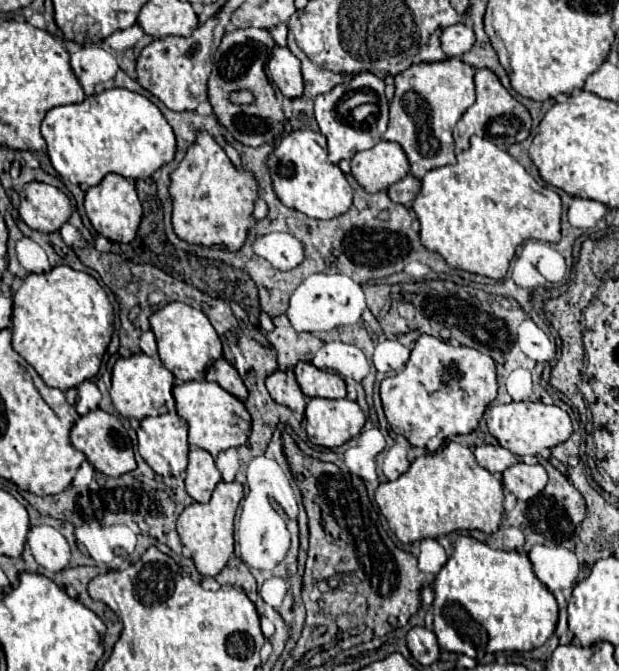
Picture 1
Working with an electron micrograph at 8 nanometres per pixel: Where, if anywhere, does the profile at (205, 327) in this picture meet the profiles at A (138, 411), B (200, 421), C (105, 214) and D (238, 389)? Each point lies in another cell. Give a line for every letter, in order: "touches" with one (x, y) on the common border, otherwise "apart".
A: touches (166, 368)
B: touches (189, 380)
C: apart
D: touches (211, 366)

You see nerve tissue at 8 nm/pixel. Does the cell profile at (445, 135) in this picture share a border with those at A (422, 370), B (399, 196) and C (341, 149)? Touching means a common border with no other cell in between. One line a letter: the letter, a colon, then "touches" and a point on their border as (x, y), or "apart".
A: apart
B: touches (414, 176)
C: touches (387, 123)

